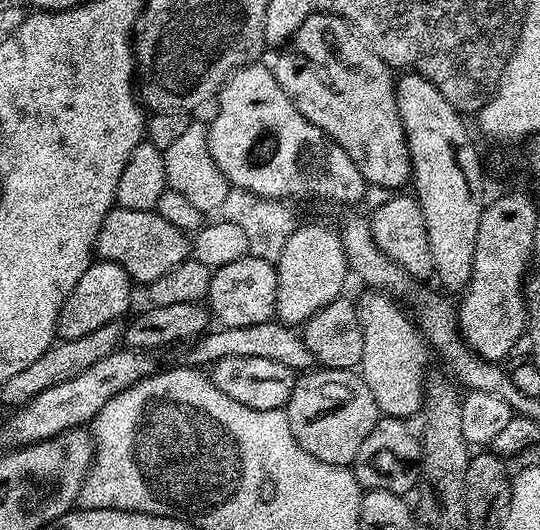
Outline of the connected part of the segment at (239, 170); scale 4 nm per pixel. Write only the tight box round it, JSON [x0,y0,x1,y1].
[207,62,369,204]

